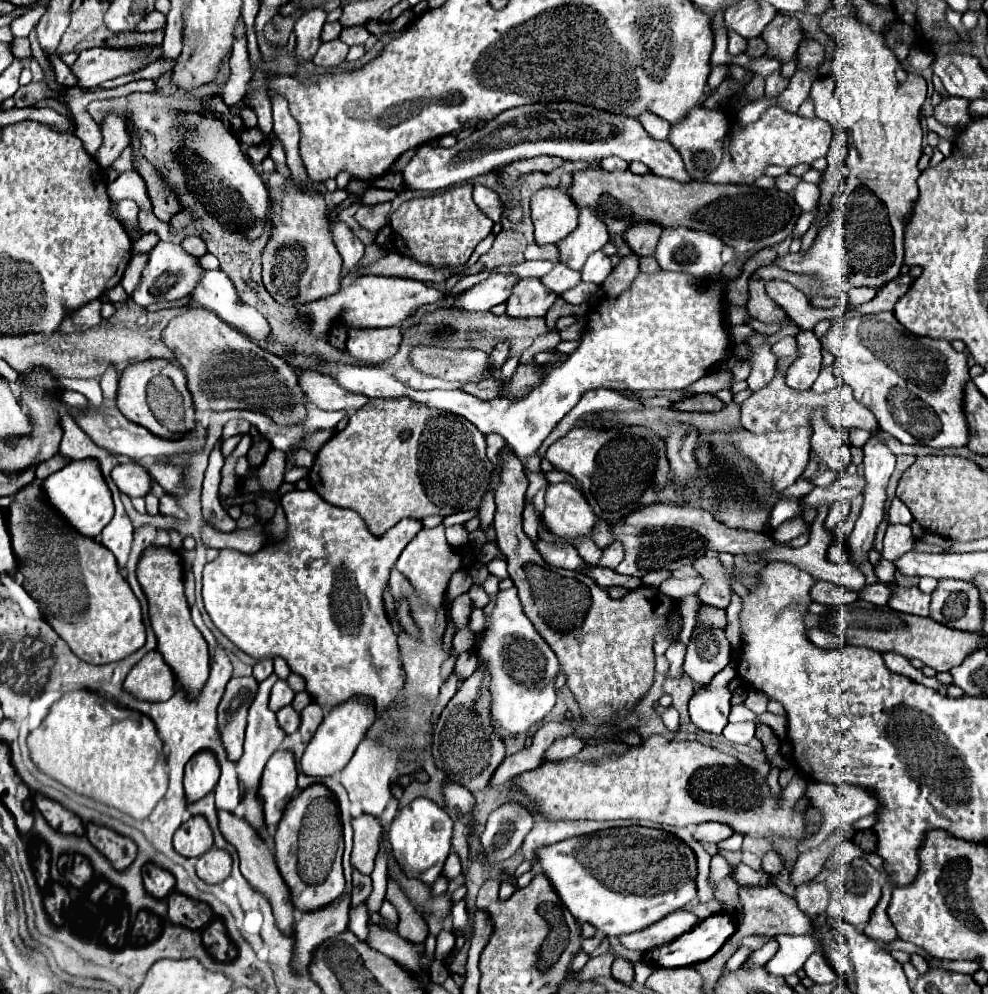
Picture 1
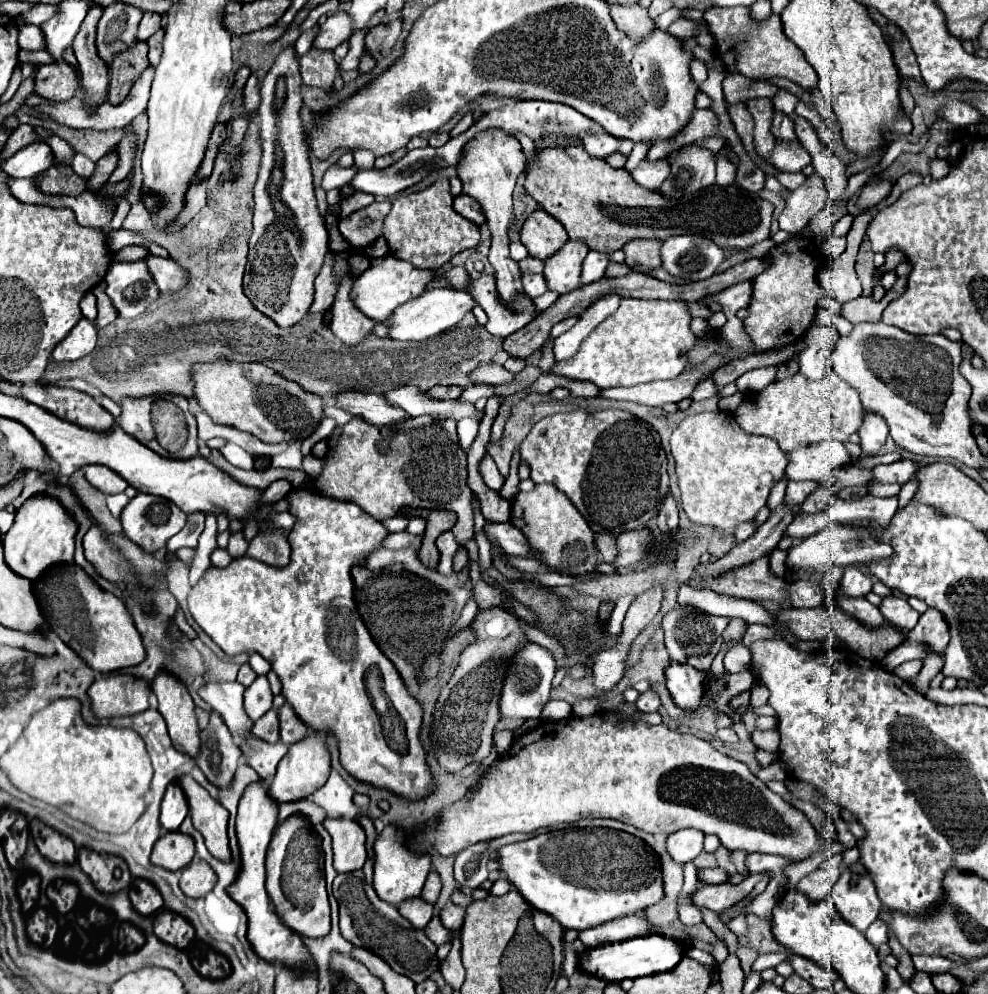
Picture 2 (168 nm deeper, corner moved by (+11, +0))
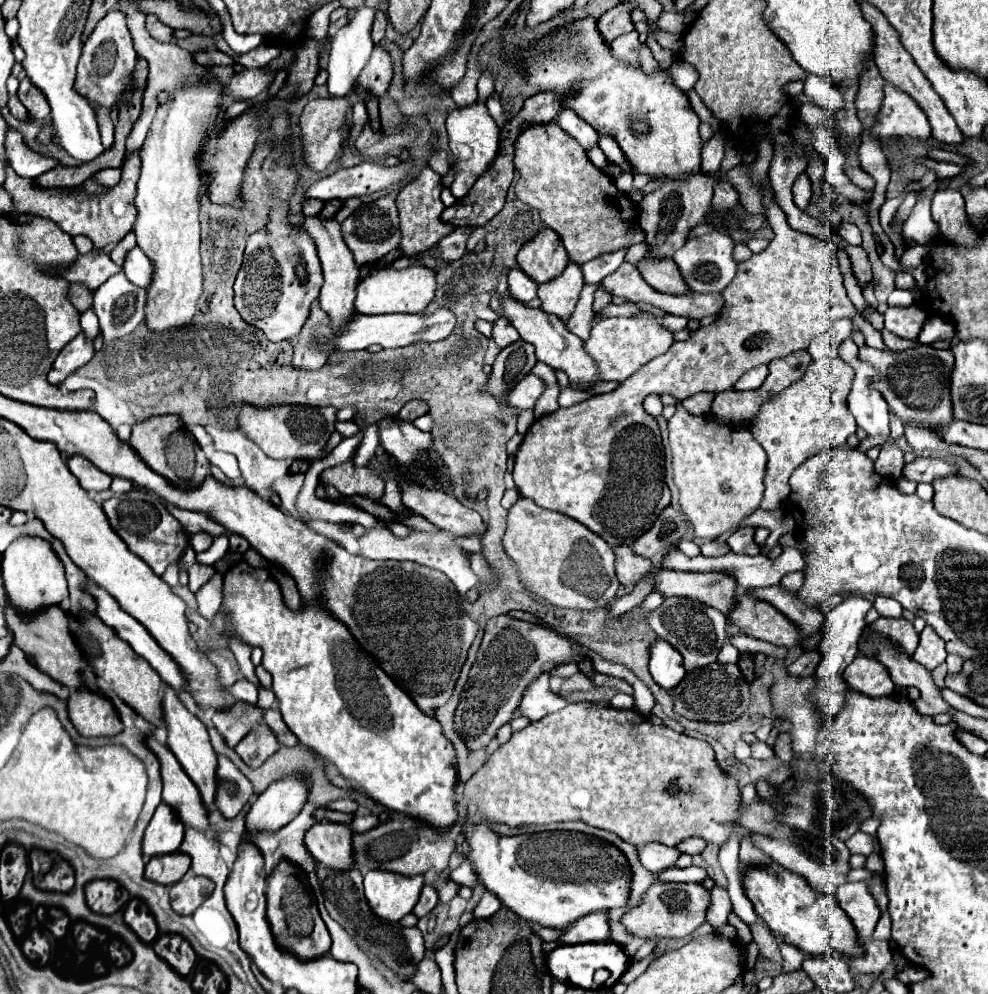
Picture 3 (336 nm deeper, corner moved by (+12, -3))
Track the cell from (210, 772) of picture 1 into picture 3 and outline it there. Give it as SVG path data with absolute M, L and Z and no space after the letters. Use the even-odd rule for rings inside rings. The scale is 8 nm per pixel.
M160 805L144 833L144 857L150 859L154 855L174 853L178 851L184 837L184 823L180 823L180 815L172 811L168 805Z

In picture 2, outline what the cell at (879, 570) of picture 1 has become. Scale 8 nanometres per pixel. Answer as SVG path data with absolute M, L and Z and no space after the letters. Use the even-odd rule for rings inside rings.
M889 596L889 598L883 598L883 604L881 604L881 614L893 622L895 628L903 630L905 634L911 632L919 620L919 612L915 612L905 598L897 598L897 596Z

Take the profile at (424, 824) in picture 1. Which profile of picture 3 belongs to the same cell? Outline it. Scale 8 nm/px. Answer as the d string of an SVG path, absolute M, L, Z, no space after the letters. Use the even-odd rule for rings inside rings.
M372 869L364 877L364 895L376 915L400 921L418 903L424 887L424 875L396 875L392 871Z

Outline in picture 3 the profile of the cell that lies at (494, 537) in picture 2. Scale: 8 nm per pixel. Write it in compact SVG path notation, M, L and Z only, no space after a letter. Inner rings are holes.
M404 487L402 503L416 515L426 517L436 527L450 531L454 537L482 537L486 523L482 517L464 507L454 495L444 491L420 491L420 487Z

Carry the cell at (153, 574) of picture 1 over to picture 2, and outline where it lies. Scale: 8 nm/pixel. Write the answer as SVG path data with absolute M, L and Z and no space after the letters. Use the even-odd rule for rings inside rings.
M157 674L151 690L159 700L159 712L167 722L169 736L173 746L187 756L195 758L197 748L201 746L199 740L199 726L195 716L195 704L187 692L187 688L169 674Z

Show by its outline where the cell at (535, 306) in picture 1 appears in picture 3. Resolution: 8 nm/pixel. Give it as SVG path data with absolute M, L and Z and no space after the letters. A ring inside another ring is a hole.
M500 317L500 319L494 321L494 327L492 327L492 339L496 341L496 345L498 345L500 349L504 349L506 345L518 341L520 335L518 335L518 331L508 323L506 317Z

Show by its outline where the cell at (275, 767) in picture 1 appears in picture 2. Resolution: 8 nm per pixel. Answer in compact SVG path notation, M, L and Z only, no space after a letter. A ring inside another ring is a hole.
M261 782L251 784L241 802L239 812L235 820L235 832L237 832L237 844L241 852L241 870L233 882L233 886L227 888L227 892L233 896L233 900L245 910L247 914L247 940L253 948L253 952L263 958L265 962L279 962L297 974L303 974L311 968L315 968L315 960L309 954L307 946L299 936L291 936L291 928L287 928L275 912L269 910L269 896L265 892L265 852L269 846L269 840L273 836L273 830L277 826L277 804L269 800L267 786Z

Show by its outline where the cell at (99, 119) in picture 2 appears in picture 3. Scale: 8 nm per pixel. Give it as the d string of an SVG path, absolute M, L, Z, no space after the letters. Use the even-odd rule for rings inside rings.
M10 97L8 107L10 107L10 113L12 113L16 119L20 119L20 121L28 121L28 123L34 123L34 119L30 119L30 113L22 107L22 103L20 103L16 97Z

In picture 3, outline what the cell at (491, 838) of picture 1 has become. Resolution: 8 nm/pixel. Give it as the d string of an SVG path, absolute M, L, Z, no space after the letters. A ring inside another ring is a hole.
M448 879L448 881L446 881L446 885L442 885L442 887L438 889L440 901L442 901L442 903L448 903L450 899L454 899L454 897L458 895L458 891L460 891L460 883L456 883L456 881Z

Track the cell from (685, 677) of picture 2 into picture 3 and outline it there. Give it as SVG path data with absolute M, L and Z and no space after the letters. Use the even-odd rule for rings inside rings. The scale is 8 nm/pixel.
M658 639L650 649L650 673L660 687L672 691L684 679L686 669L682 665L680 653Z

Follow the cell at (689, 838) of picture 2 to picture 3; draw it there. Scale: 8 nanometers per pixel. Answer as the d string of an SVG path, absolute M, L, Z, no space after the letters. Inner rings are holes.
M648 843L644 847L640 847L640 861L644 863L644 867L648 867L650 871L666 871L670 867L676 865L678 857L682 855L676 847L668 847L662 843Z

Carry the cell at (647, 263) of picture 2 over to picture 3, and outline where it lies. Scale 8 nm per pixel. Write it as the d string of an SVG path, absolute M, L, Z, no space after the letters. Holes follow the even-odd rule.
M670 257L644 259L636 267L638 267L640 275L644 277L644 281L660 293L672 293L672 295L690 293L676 263Z

